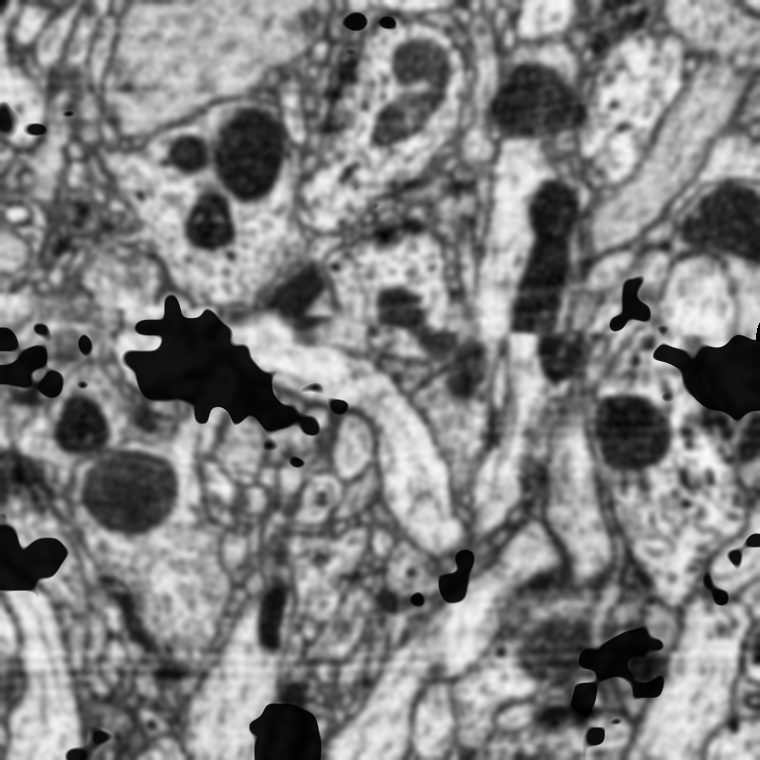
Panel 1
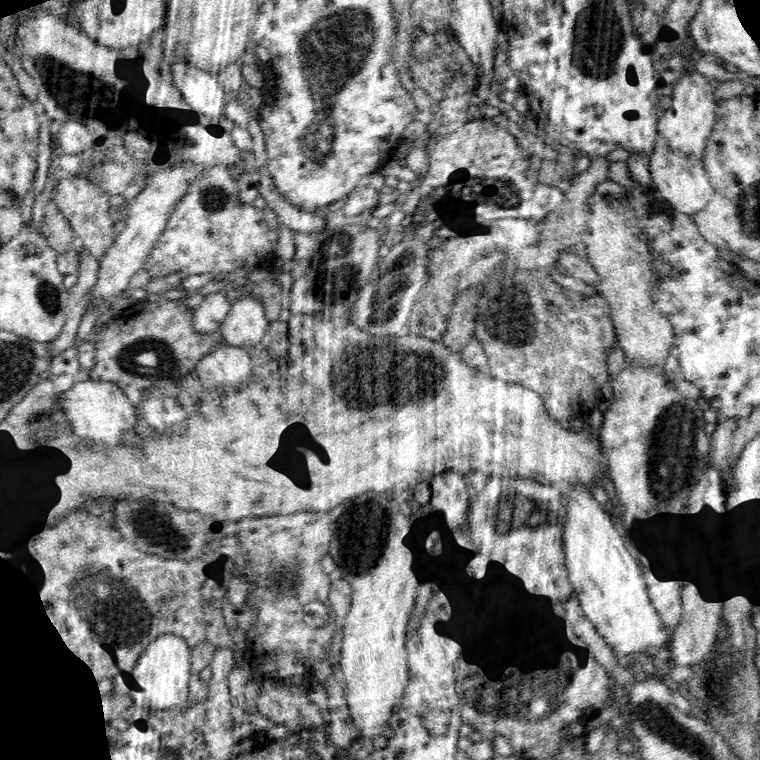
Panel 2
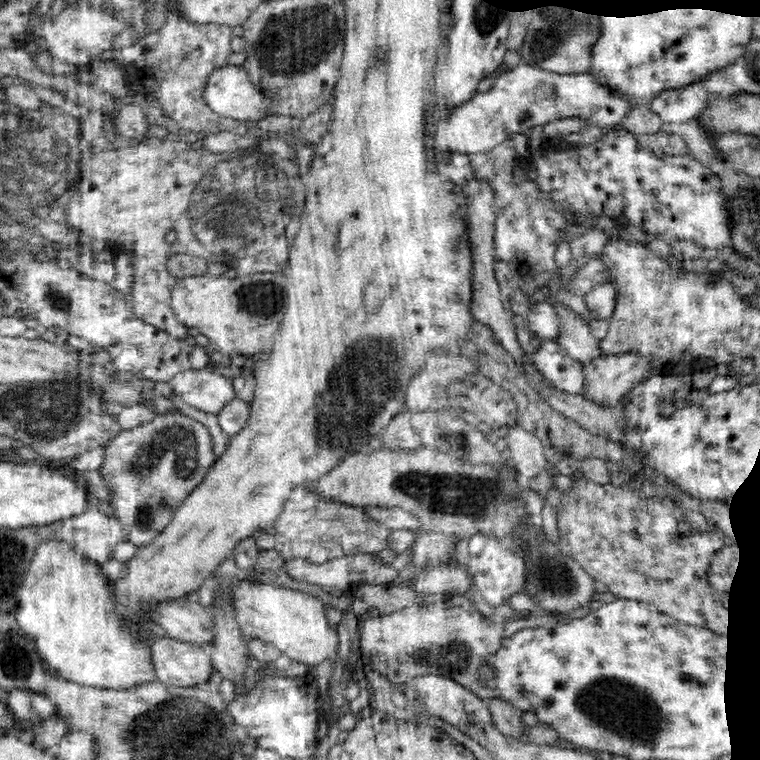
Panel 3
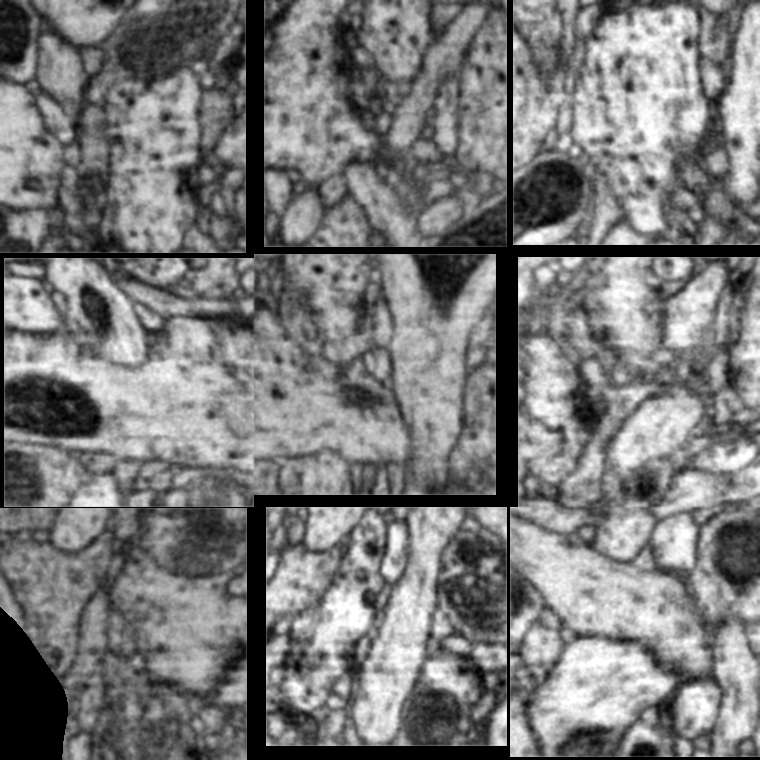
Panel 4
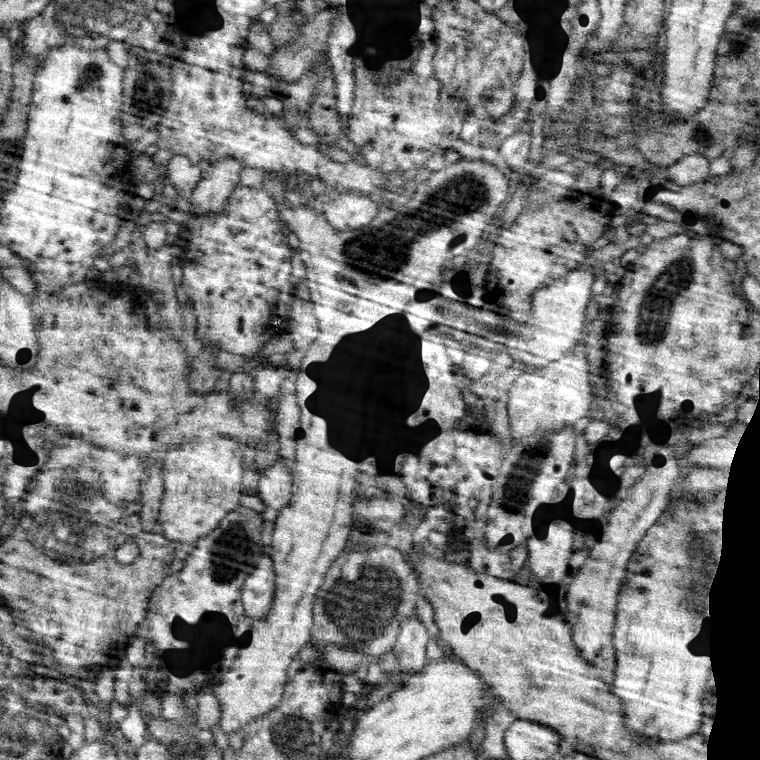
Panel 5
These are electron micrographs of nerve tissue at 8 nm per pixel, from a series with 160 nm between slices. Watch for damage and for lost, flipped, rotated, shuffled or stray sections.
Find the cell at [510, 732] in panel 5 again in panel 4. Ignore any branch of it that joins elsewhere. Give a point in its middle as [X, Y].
[694, 712]

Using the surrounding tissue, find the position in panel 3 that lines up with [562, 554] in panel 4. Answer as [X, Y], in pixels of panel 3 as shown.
[195, 568]

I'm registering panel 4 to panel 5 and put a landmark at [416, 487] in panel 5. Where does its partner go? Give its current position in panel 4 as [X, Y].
[532, 483]

